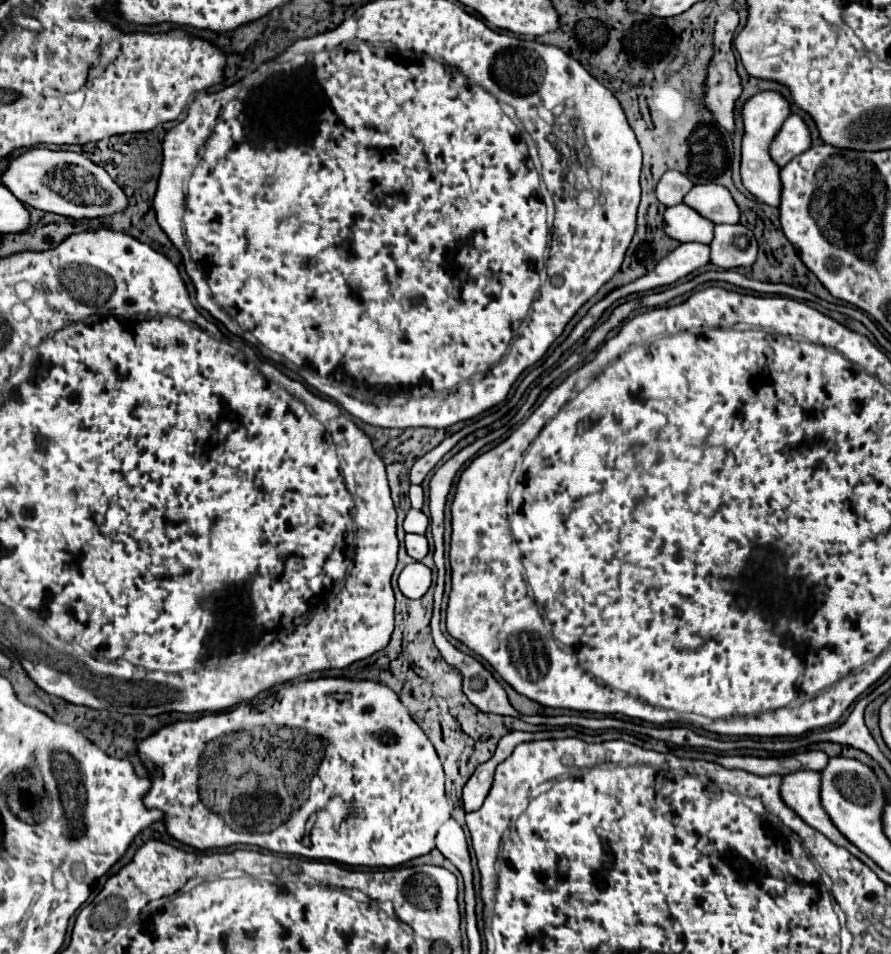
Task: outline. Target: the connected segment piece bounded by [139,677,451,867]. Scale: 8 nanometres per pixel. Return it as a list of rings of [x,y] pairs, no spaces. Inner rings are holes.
[[[321,677],[321,679],[313,679],[313,681],[301,681],[297,685],[281,685],[281,687],[275,687],[267,699],[263,701],[253,701],[253,703],[241,703],[237,705],[235,709],[231,711],[225,711],[225,713],[213,713],[213,715],[203,715],[201,719],[195,719],[195,721],[177,721],[169,727],[163,727],[159,729],[157,733],[153,733],[151,737],[147,737],[145,741],[139,743],[139,757],[141,761],[149,767],[149,777],[151,777],[151,791],[143,797],[145,805],[149,807],[155,807],[155,809],[161,809],[165,811],[165,823],[167,823],[167,831],[183,841],[185,845],[191,845],[195,849],[215,849],[215,847],[229,847],[229,845],[235,845],[235,843],[245,843],[245,845],[257,845],[261,849],[267,849],[267,851],[273,851],[273,853],[285,853],[285,855],[301,855],[301,857],[307,857],[307,859],[327,859],[327,861],[337,861],[337,863],[347,863],[350,866],[367,866],[367,867],[397,867],[405,861],[411,861],[415,857],[421,857],[421,855],[427,855],[433,847],[435,847],[435,835],[437,835],[437,829],[451,817],[449,813],[449,801],[447,801],[447,795],[445,795],[445,775],[443,775],[443,767],[441,767],[441,761],[435,753],[435,747],[431,745],[431,741],[427,739],[427,735],[419,729],[419,725],[411,719],[409,711],[403,707],[403,703],[399,701],[397,693],[391,691],[389,687],[385,687],[383,683],[375,683],[375,681],[349,681],[349,679],[331,679],[331,677]],[[257,725],[279,725],[279,727],[295,727],[295,729],[303,729],[307,733],[307,749],[313,749],[311,753],[311,763],[315,763],[315,775],[311,777],[311,783],[309,783],[309,799],[297,809],[291,813],[291,817],[279,825],[275,831],[271,833],[237,833],[233,831],[223,819],[221,815],[217,815],[215,811],[211,811],[209,807],[203,805],[201,797],[199,797],[199,791],[197,791],[197,781],[199,781],[199,761],[201,761],[201,755],[205,751],[205,745],[215,739],[215,737],[221,737],[221,735],[227,735],[227,733],[233,733],[233,731],[241,731],[241,729],[251,729],[251,727],[257,727]],[[383,737],[393,737],[393,741],[385,741]]]

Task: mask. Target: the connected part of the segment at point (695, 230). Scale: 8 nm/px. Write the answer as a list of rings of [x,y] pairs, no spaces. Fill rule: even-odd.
[[[683,203],[677,207],[669,207],[665,211],[665,233],[677,241],[681,237],[699,237],[699,239],[683,239],[683,241],[709,243],[713,241],[713,229],[715,229],[713,221],[701,217],[695,209]]]

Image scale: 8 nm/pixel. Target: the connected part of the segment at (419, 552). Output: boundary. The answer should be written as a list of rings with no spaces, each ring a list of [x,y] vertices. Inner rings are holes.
[[[407,533],[405,535],[405,545],[407,545],[407,553],[415,559],[421,561],[427,553],[429,553],[429,543],[425,535],[415,535],[415,533]]]

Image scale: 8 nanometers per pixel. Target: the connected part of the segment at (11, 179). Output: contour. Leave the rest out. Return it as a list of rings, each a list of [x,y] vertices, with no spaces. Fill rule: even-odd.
[[[29,149],[9,163],[1,183],[17,195],[19,201],[69,219],[97,219],[115,215],[129,207],[125,191],[109,177],[109,173],[81,153]]]

